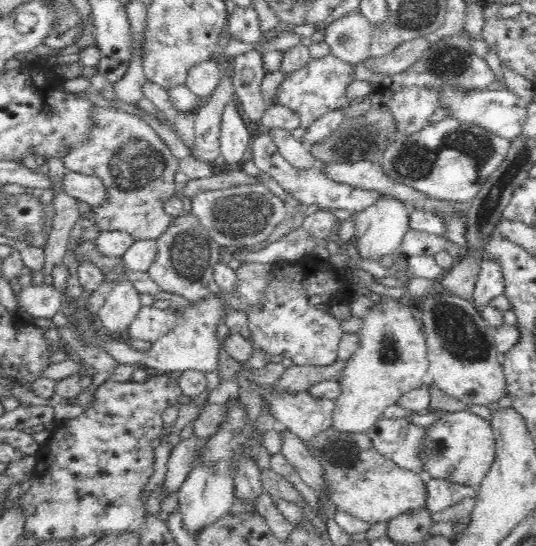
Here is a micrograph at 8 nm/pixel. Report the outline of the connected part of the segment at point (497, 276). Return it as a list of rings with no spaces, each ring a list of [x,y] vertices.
[[[484,259],[481,270],[478,274],[477,284],[474,290],[473,303],[476,303],[480,313],[488,310],[490,301],[502,294],[506,293],[503,269],[497,259]]]

